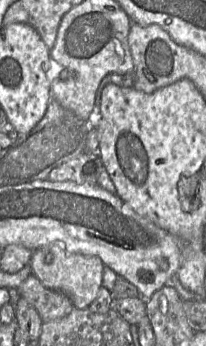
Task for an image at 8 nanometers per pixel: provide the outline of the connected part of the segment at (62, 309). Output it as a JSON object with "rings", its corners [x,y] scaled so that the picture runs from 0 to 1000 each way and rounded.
{"rings":[[[160,792],[78,838],[87,855],[175,893],[209,934],[316,916],[359,887],[320,850],[223,832]]]}

